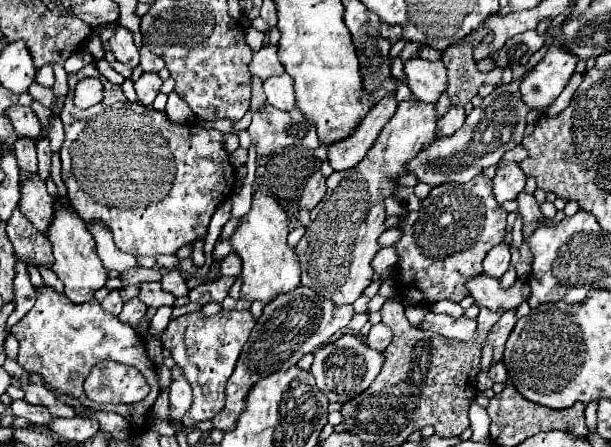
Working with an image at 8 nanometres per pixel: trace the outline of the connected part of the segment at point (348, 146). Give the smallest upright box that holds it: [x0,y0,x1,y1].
[328,94,398,172]

